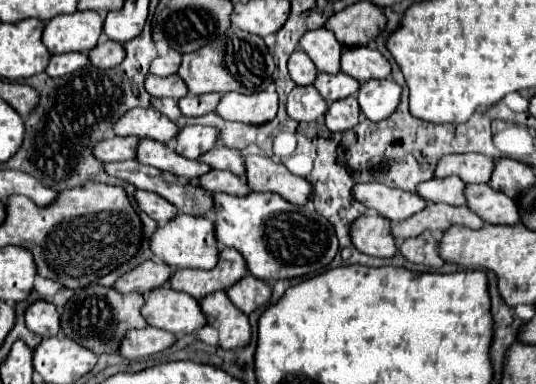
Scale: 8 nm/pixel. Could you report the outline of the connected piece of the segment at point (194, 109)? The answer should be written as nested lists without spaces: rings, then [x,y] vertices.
[[[206,93],[206,95],[186,95],[180,99],[180,111],[186,117],[196,117],[196,115],[208,115],[216,111],[220,93]]]

